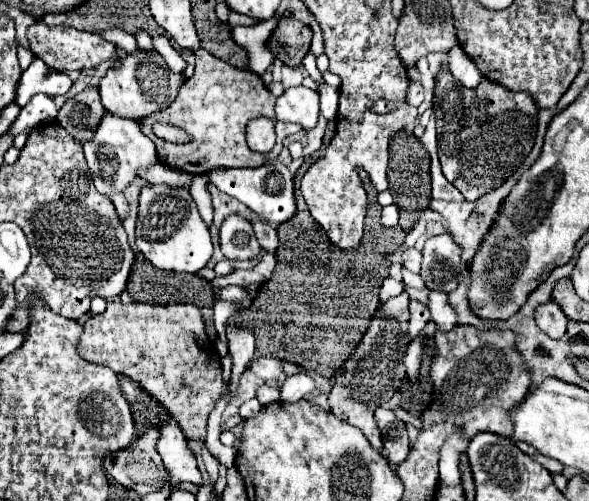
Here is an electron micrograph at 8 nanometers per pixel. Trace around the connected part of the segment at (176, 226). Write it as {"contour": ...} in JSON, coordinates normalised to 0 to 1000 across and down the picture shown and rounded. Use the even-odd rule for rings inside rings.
{"contour":[[[255,369],[241,377],[231,445],[231,489],[261,533],[278,541],[336,545],[360,513],[357,461],[346,449],[323,385],[292,377],[285,369]]]}

